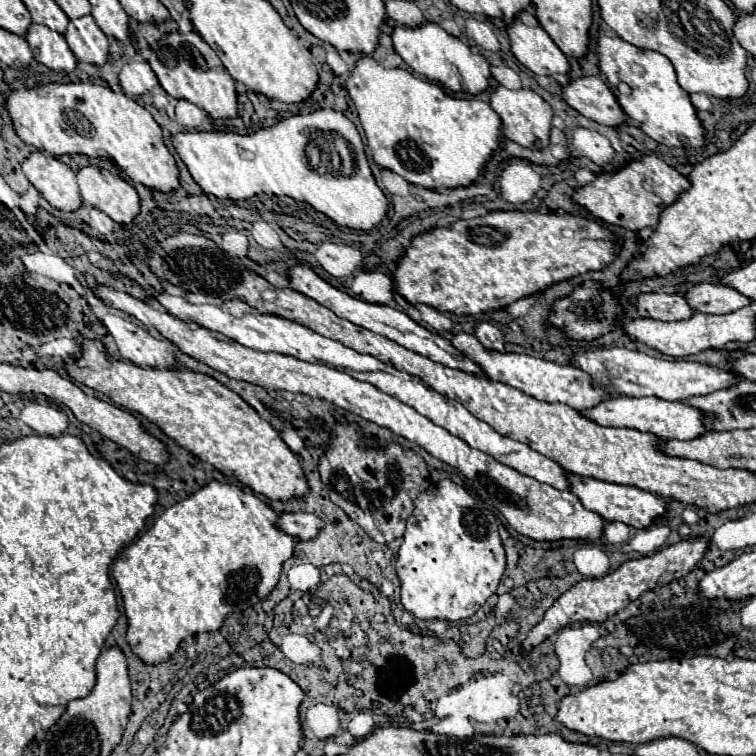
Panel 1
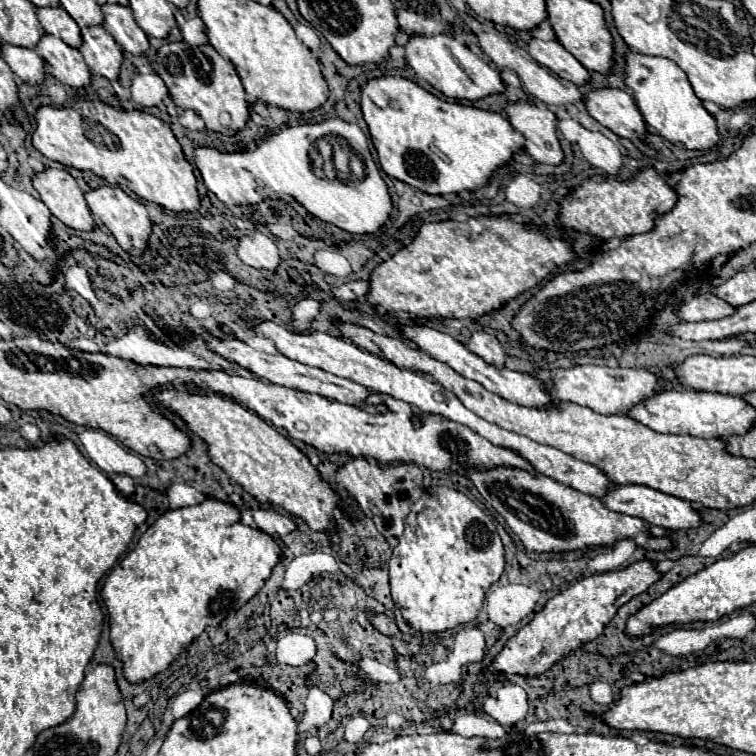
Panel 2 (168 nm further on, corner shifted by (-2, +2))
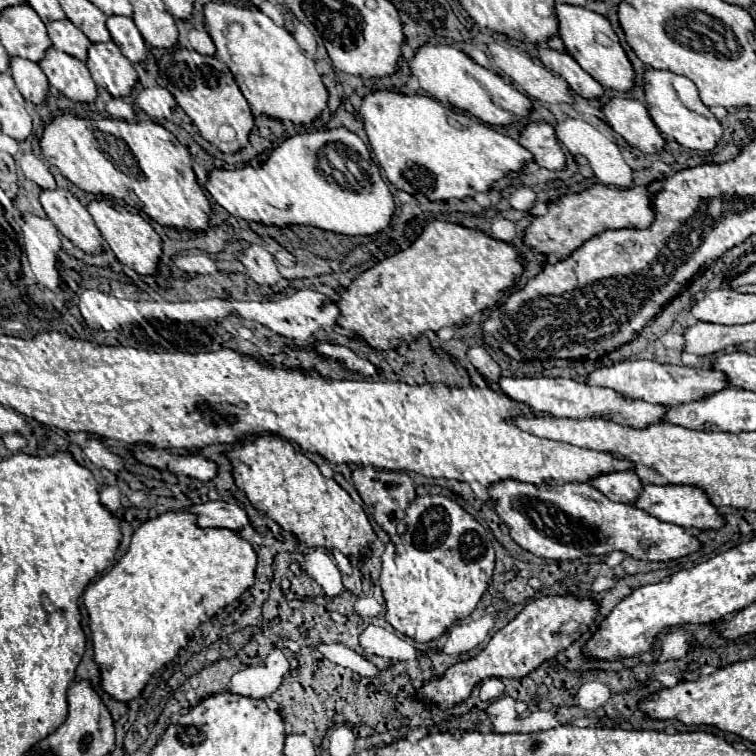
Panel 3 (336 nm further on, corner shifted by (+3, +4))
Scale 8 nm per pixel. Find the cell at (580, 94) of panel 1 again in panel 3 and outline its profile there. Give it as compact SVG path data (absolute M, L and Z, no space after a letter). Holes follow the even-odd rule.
M613 97L601 105L601 111L605 115L605 123L631 147L643 153L659 153L663 149L665 139L641 101Z

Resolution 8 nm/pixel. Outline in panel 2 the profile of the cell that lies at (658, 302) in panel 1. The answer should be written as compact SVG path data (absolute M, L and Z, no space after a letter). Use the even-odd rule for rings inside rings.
M704 293L692 297L692 301L686 301L678 307L678 317L682 321L712 321L712 319L724 319L736 313L736 307L730 303L724 303L714 293Z

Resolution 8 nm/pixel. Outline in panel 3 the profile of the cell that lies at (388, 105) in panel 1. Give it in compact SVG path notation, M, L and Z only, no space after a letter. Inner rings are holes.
M379 89L367 93L361 103L361 117L365 123L365 133L373 147L373 153L383 167L387 179L397 187L411 195L423 193L429 201L447 201L447 199L463 199L473 197L479 191L487 191L495 181L505 177L509 171L521 171L521 167L531 161L531 151L521 147L509 135L499 133L491 125L469 117L465 113L457 113L453 107L439 103L427 95L405 95L389 89Z

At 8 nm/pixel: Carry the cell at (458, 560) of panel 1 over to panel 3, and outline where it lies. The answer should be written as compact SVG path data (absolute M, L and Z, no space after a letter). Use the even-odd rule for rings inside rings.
M421 495L407 507L401 525L397 527L397 535L391 537L381 559L381 589L387 607L385 619L415 641L431 641L439 639L455 621L465 619L475 611L495 567L493 535L489 527L471 517L457 501L443 495Z

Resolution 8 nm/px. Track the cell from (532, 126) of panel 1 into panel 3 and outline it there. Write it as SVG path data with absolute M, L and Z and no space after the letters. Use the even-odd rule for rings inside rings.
M545 121L527 123L521 131L519 143L533 153L533 161L539 167L559 171L565 167L565 155L557 143L555 129Z

